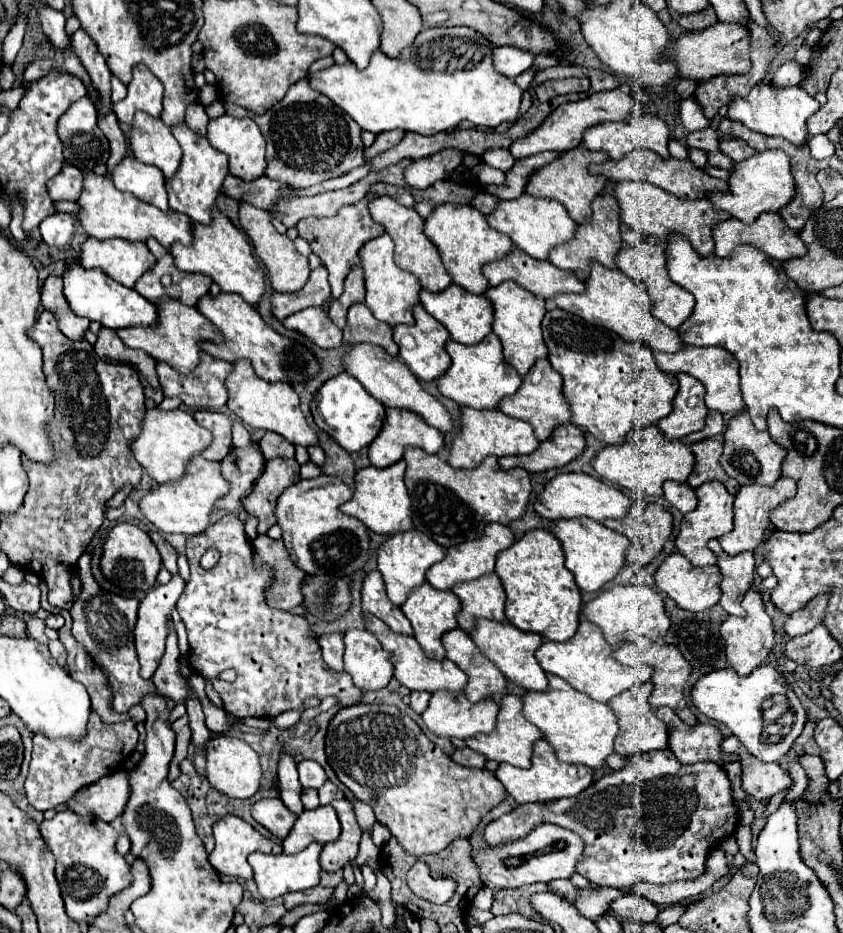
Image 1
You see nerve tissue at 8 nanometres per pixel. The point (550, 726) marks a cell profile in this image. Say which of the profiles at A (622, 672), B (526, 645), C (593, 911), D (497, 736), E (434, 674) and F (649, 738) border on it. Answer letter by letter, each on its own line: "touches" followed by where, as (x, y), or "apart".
A: touches (576, 689)
B: touches (546, 688)
C: apart
D: touches (530, 721)
E: apart
F: touches (618, 725)

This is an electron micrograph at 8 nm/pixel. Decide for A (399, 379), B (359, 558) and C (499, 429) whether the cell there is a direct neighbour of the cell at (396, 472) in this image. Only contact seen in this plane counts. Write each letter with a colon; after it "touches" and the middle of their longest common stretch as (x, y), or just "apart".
A: apart
B: touches (351, 515)
C: apart

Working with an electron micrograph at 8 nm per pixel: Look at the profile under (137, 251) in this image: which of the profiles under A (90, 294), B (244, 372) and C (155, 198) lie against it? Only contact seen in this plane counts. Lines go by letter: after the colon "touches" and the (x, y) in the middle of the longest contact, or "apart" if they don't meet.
A: touches (106, 275)
B: apart
C: apart

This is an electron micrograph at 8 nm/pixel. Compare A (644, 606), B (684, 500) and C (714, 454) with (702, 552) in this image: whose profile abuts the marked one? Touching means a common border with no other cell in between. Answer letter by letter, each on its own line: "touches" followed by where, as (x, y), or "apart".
A: apart
B: touches (697, 503)
C: touches (720, 483)

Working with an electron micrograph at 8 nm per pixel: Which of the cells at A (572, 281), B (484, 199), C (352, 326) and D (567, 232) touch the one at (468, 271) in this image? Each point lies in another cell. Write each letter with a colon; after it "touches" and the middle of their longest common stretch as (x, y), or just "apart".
A: touches (491, 263)
B: touches (478, 210)
C: apart
D: touches (500, 232)

